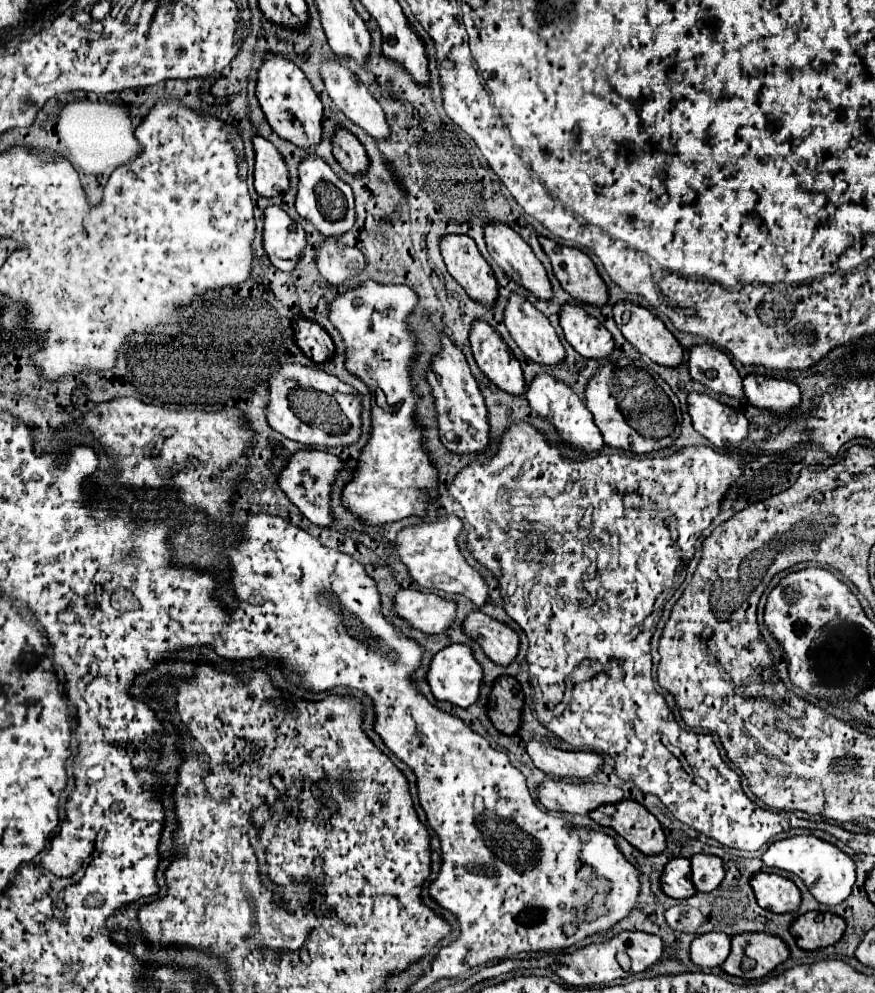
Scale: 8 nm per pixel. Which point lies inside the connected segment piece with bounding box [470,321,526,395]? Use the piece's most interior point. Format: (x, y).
(491, 353)

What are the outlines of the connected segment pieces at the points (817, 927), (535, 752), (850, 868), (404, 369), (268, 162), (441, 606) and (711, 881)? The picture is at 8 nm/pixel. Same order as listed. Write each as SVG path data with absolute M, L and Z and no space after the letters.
M810 911L792 921L792 937L804 951L814 951L834 945L836 941L840 941L844 929L846 921L832 913Z
M538 741L526 743L526 753L540 771L552 777L582 779L596 773L602 765L602 757L594 751L562 751Z
M798 835L798 837L776 841L762 855L762 861L768 867L796 873L804 881L808 891L814 895L814 899L824 905L838 905L840 901L844 901L850 895L856 881L854 861L836 845L826 843L814 835Z
M366 281L360 283L346 293L338 295L328 309L328 319L330 323L340 331L342 341L344 341L344 355L346 355L346 371L356 375L366 383L370 391L382 389L386 395L386 405L390 407L388 411L378 407L376 401L372 399L372 429L370 429L370 439L362 447L360 457L358 457L358 467L354 477L344 485L342 489L342 505L364 525L384 525L392 523L410 515L424 517L426 515L426 497L436 497L438 491L438 473L436 467L430 463L430 455L422 449L422 433L420 429L414 427L414 405L418 397L414 395L414 387L408 377L408 363L412 361L414 355L414 335L408 331L406 317L418 303L418 295L406 287L406 285L380 285L376 281Z
M260 135L252 137L256 153L256 171L254 171L254 189L262 197L274 197L288 189L288 169L282 155L276 147Z
M402 589L394 597L394 613L414 629L434 635L450 627L456 615L456 603L434 593Z
M694 855L690 859L690 867L692 867L692 883L694 883L696 891L700 891L700 893L714 891L720 885L720 881L724 879L724 867L722 867L720 857Z

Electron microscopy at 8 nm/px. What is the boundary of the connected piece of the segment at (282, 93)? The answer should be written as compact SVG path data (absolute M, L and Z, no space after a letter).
M266 53L258 69L256 79L256 97L260 107L270 123L270 127L286 141L292 141L298 147L312 147L320 143L322 135L322 103L312 89L310 81L304 77L302 69L288 61L284 55Z

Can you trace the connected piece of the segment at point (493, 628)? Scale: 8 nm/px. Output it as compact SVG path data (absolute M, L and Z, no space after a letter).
M472 611L466 615L462 629L468 637L480 643L482 651L496 665L508 665L518 653L518 635L508 625L488 617L482 611Z

